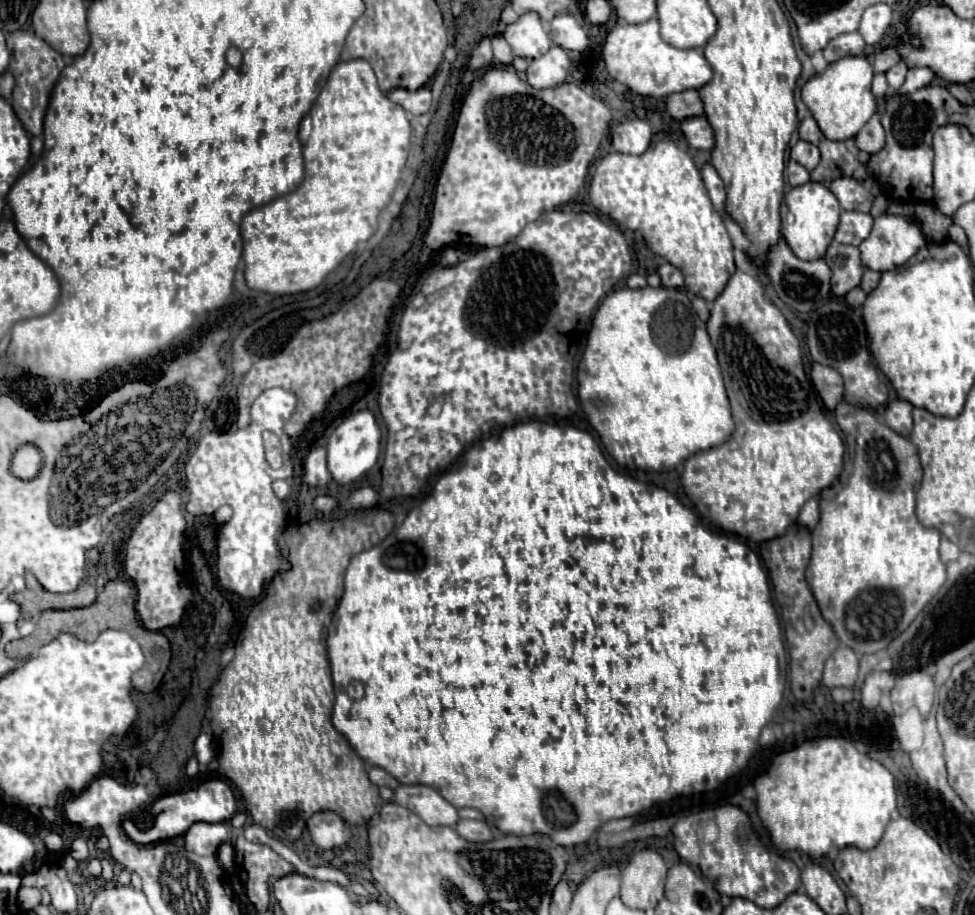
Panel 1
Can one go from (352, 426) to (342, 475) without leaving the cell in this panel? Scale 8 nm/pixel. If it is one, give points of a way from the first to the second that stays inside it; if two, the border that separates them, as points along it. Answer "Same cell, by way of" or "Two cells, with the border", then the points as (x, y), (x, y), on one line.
Same cell, by way of (340, 456)

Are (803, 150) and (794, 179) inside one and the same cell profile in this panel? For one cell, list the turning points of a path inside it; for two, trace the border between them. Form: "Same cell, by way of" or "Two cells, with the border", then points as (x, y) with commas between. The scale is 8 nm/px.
Two cells, with the border (788, 159), (796, 161), (797, 163), (799, 163), (799, 165), (805, 167), (805, 169), (807, 169), (807, 171), (810, 171), (812, 174)

